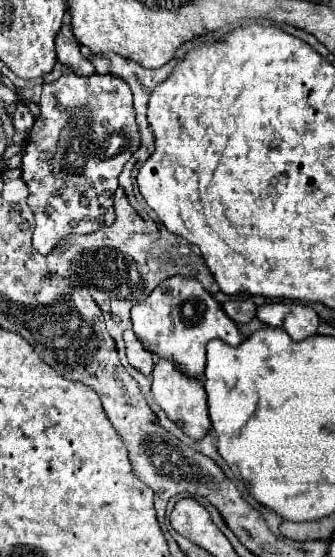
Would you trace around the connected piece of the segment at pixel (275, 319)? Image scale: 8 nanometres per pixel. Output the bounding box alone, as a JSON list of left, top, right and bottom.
[257,302,319,342]

